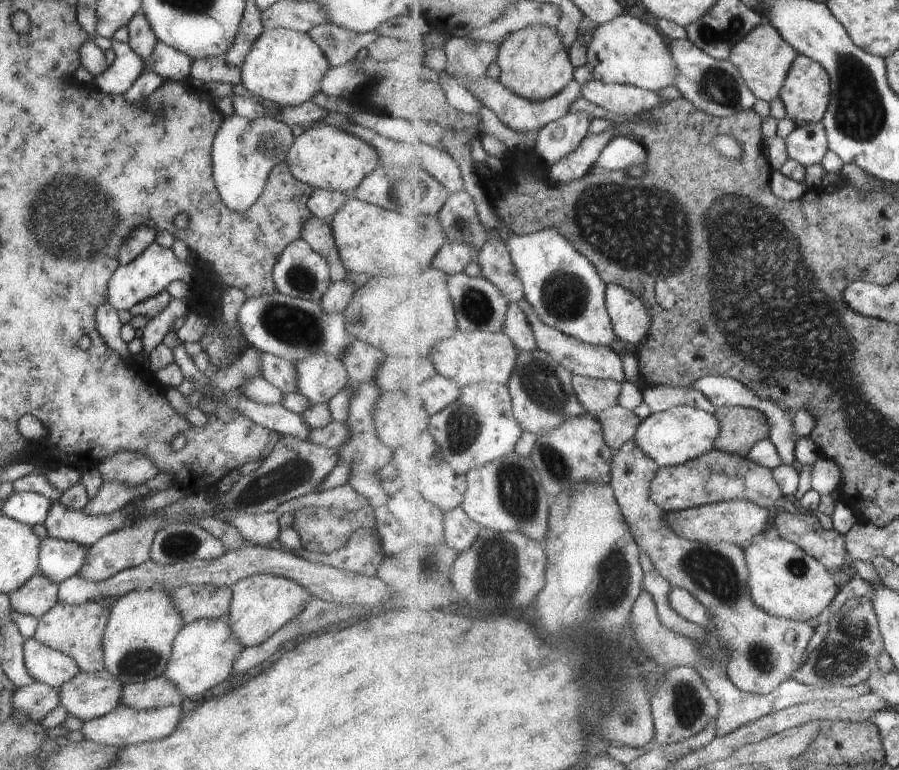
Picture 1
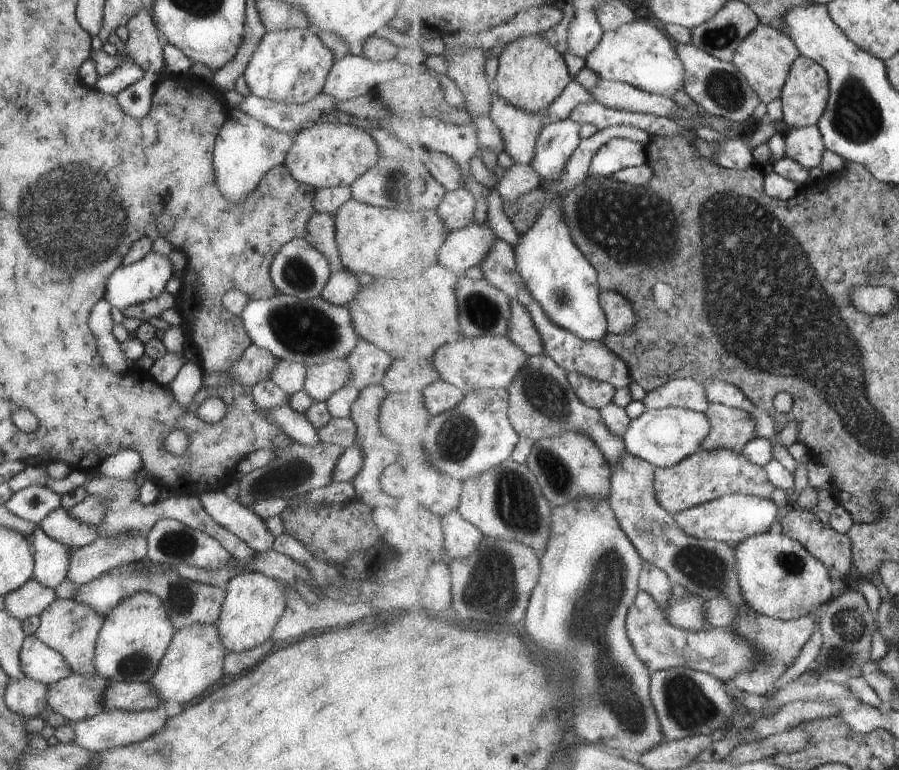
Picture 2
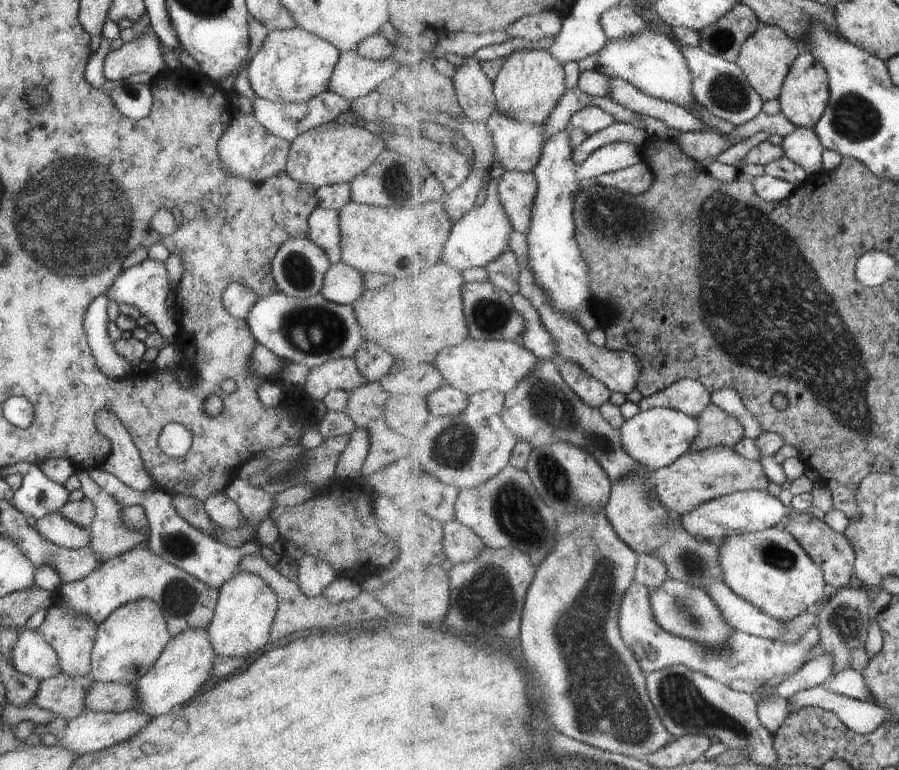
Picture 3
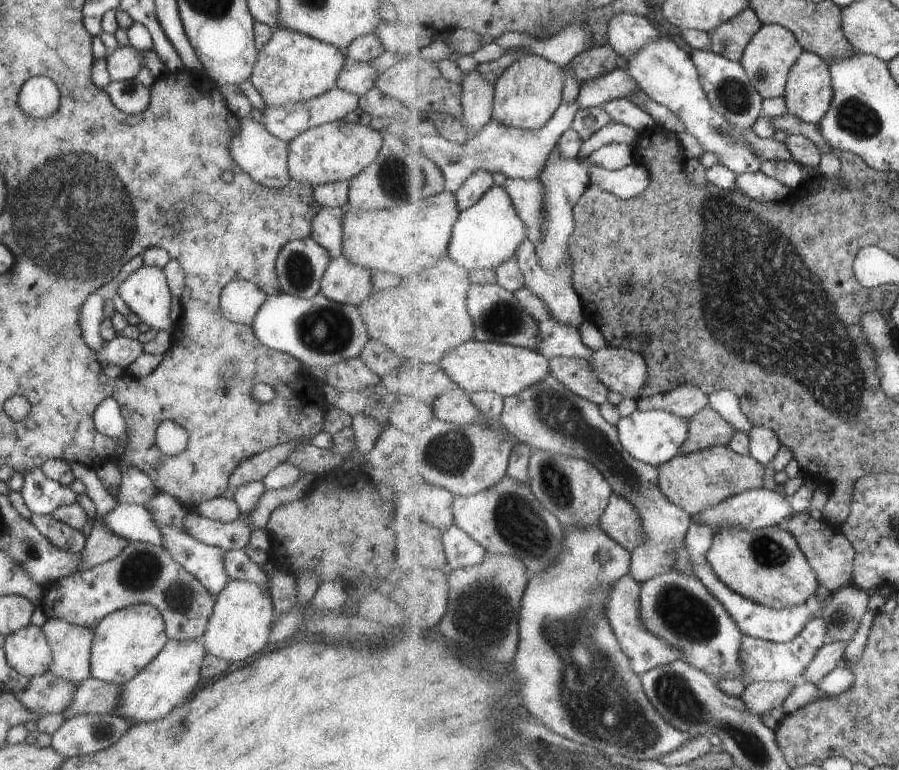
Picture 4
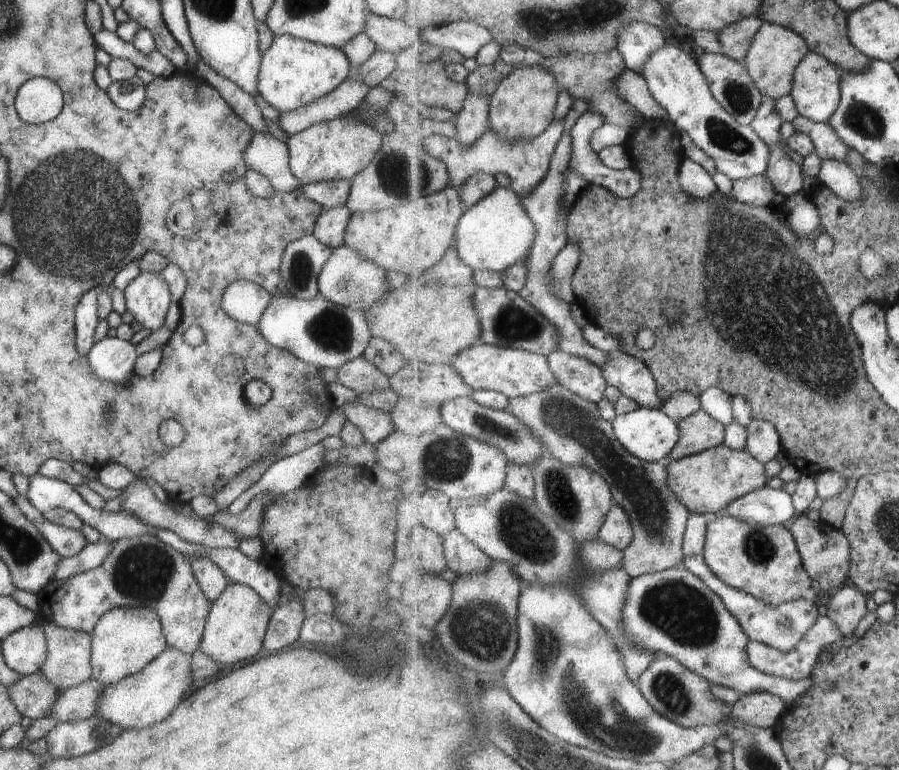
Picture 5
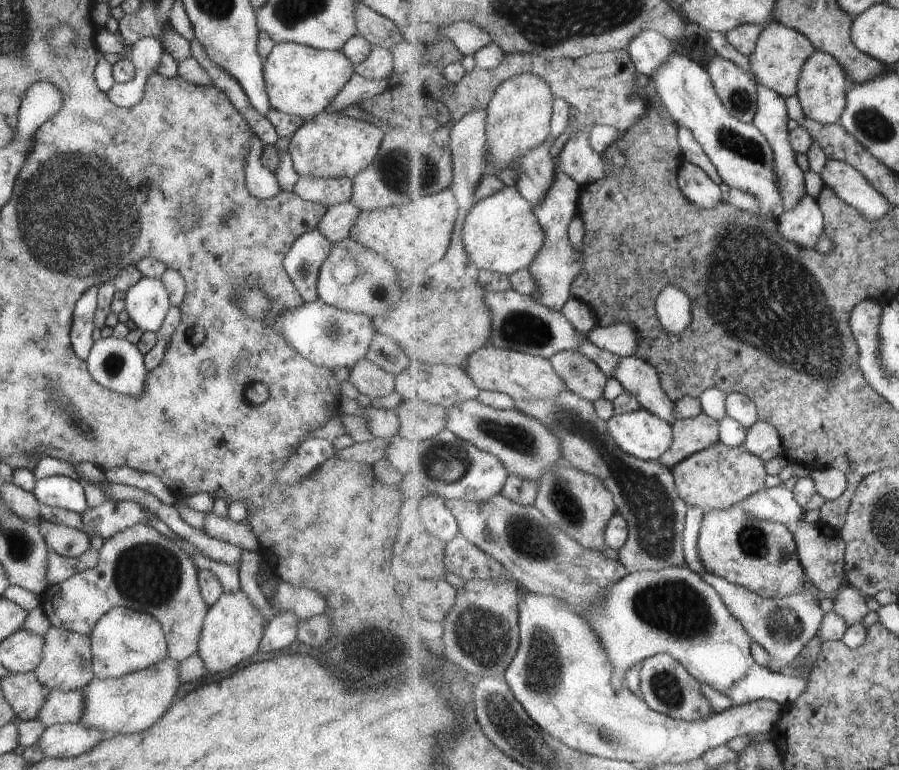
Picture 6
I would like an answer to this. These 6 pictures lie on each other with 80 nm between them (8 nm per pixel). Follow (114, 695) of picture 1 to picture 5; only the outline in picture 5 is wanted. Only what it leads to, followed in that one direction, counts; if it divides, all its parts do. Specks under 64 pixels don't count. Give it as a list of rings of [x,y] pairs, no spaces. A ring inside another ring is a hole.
[[[39,672],[22,675],[8,689],[10,701],[21,716],[29,720],[44,717],[52,709],[52,704],[58,697],[58,688]]]

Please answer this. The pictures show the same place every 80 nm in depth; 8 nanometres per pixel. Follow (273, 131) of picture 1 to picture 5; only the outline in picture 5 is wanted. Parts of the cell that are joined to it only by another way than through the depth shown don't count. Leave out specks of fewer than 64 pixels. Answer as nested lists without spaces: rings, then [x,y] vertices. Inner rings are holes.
[[[253,131],[241,158],[246,170],[251,169],[265,177],[275,193],[299,186],[297,178],[290,173],[286,141],[279,141],[263,131]]]

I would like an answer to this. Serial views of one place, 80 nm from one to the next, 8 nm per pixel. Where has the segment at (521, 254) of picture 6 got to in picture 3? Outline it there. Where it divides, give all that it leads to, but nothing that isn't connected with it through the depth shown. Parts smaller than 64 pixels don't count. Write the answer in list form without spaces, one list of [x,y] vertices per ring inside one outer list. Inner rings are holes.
[[[491,177],[487,184],[483,204],[477,207],[473,206],[473,210],[469,210],[469,214],[453,224],[444,250],[443,263],[447,263],[464,273],[466,270],[486,267],[510,249],[510,234],[515,228],[512,226],[505,207],[500,201],[498,183],[499,180]]]

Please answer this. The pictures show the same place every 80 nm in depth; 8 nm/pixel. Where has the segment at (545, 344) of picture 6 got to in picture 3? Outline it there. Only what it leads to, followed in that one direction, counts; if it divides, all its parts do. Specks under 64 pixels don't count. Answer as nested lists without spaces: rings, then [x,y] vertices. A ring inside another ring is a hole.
[[[491,281],[464,282],[464,311],[467,316],[470,336],[481,340],[513,340],[520,343],[521,333],[525,330],[523,317],[513,310],[512,294],[496,287]]]

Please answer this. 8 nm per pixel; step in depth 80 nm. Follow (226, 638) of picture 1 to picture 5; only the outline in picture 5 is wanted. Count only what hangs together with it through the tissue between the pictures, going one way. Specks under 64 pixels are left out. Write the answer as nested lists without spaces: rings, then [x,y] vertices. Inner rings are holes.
[[[165,647],[153,660],[132,675],[110,685],[103,685],[97,701],[97,712],[103,720],[123,729],[143,728],[161,722],[181,700],[181,694],[193,681],[190,675],[190,654],[173,647]]]

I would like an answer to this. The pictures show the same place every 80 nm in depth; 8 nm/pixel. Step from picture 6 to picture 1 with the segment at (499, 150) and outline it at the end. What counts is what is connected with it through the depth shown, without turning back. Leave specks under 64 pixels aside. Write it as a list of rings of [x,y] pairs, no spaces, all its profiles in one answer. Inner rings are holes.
[[[547,25],[528,26],[507,36],[497,60],[505,86],[528,99],[548,99],[565,90],[574,81],[576,66],[557,28]]]

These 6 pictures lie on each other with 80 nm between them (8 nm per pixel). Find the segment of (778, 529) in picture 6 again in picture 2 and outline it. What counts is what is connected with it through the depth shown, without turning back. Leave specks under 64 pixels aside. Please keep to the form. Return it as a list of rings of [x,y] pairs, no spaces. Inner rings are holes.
[[[763,533],[740,542],[735,548],[743,596],[759,614],[784,621],[816,617],[819,606],[831,602],[833,578],[828,567],[789,535]]]

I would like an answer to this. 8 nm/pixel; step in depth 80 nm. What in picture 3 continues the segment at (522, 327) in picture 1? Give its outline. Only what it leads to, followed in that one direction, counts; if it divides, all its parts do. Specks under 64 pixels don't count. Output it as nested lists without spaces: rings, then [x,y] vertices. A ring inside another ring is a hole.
[[[521,293],[512,295],[513,310],[525,321],[525,330],[521,333],[520,344],[528,348],[538,359],[551,359],[557,362],[556,340],[543,326],[537,309]]]

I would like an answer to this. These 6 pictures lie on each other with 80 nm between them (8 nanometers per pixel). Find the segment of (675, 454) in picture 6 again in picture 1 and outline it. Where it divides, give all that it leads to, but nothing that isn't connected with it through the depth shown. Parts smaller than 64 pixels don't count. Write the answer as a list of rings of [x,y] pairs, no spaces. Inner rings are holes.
[[[722,406],[716,415],[722,422],[722,433],[716,442],[720,451],[748,457],[758,442],[770,438],[770,422],[760,410]]]

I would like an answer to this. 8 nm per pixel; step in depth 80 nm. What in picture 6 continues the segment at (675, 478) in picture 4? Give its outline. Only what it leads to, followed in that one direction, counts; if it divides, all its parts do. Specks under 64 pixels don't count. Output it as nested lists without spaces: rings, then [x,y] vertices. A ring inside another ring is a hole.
[[[723,442],[694,454],[672,468],[681,498],[689,507],[702,508],[705,513],[723,510],[739,504],[752,494],[765,489],[765,462],[754,455],[746,445],[733,448]]]

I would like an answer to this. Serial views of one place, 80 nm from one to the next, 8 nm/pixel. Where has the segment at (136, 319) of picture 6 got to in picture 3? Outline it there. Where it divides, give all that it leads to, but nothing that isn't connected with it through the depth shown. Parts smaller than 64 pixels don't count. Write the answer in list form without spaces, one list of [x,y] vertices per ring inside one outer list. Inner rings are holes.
[[[145,259],[138,265],[130,266],[122,271],[120,270],[113,279],[111,286],[104,292],[104,295],[109,301],[116,302],[117,304],[125,303],[134,306],[141,315],[151,321],[165,343],[177,344],[180,328],[177,322],[167,318],[166,314],[168,308],[165,304],[165,295],[169,290],[165,263]]]

